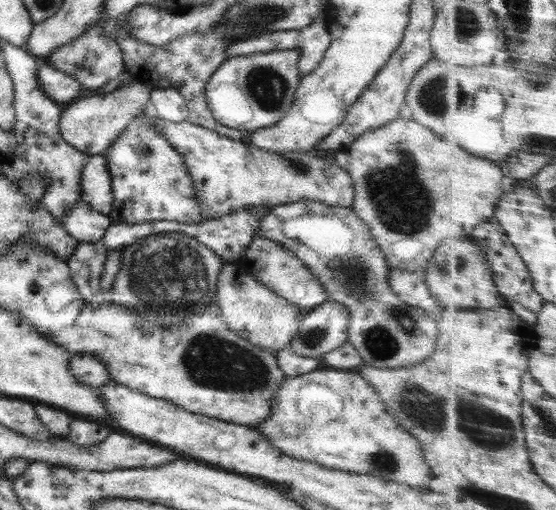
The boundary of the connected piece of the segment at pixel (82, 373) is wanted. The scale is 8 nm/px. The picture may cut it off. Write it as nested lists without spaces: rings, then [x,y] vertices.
[[[73,354],[70,363],[70,373],[81,383],[91,389],[97,389],[106,384],[113,383],[111,373],[101,362],[99,356],[93,354]]]

